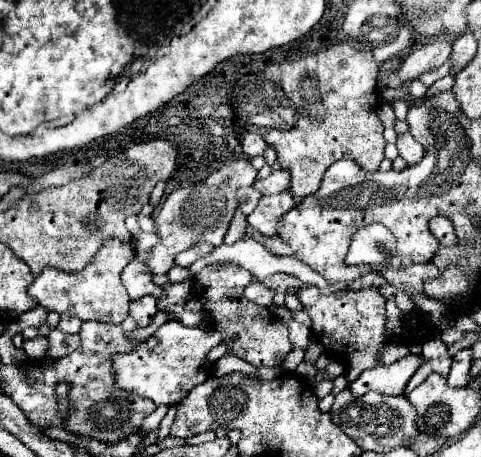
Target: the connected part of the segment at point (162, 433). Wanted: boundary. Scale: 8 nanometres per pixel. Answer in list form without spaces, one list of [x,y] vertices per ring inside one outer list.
[[[169,406],[169,412],[167,412],[167,416],[163,418],[163,422],[161,422],[161,426],[159,426],[159,436],[157,436],[159,440],[169,434],[169,428],[171,428],[171,424],[173,424],[173,420],[175,420],[175,412],[177,412],[177,406]]]

